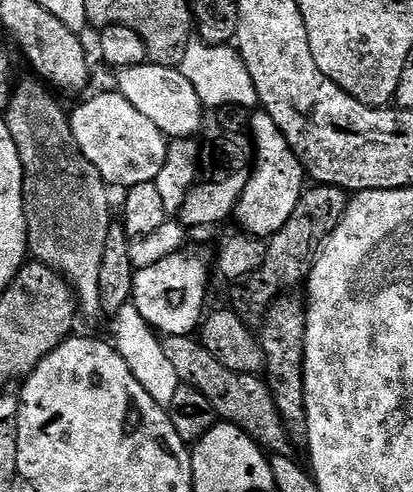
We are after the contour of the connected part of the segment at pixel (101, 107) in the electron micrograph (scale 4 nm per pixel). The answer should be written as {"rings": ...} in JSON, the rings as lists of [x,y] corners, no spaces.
{"rings":[[[111,89],[103,95],[94,95],[86,99],[73,112],[69,112],[70,132],[84,157],[100,173],[107,188],[127,189],[136,185],[153,183],[164,169],[167,136],[148,121],[117,90]]]}

